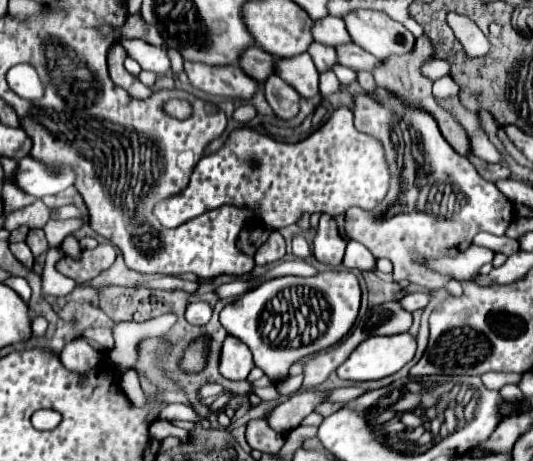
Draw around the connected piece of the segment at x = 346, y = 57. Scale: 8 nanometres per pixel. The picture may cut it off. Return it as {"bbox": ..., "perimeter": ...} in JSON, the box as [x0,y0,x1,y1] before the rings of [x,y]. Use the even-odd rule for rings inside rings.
{"bbox":[337,43,381,73],"perimeter":[[[355,43],[345,45],[345,47],[337,47],[337,55],[341,57],[341,65],[351,67],[353,71],[373,73],[377,67],[381,67],[379,59],[375,59],[373,55],[369,55],[367,51],[363,51],[361,47],[357,47]]]}

